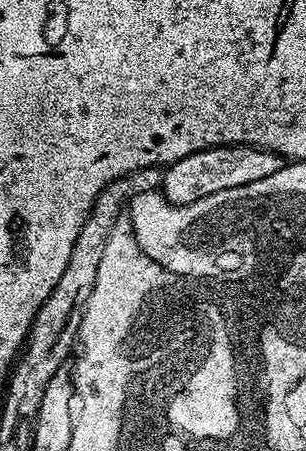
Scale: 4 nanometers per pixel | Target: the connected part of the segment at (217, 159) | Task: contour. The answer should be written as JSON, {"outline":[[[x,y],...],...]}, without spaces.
{"outline":[[[227,145],[202,149],[177,160],[164,170],[161,192],[174,205],[188,205],[197,202],[218,191],[227,191],[232,187],[245,186],[248,183],[265,179],[268,175],[283,169],[284,158],[268,149],[254,145]]]}

